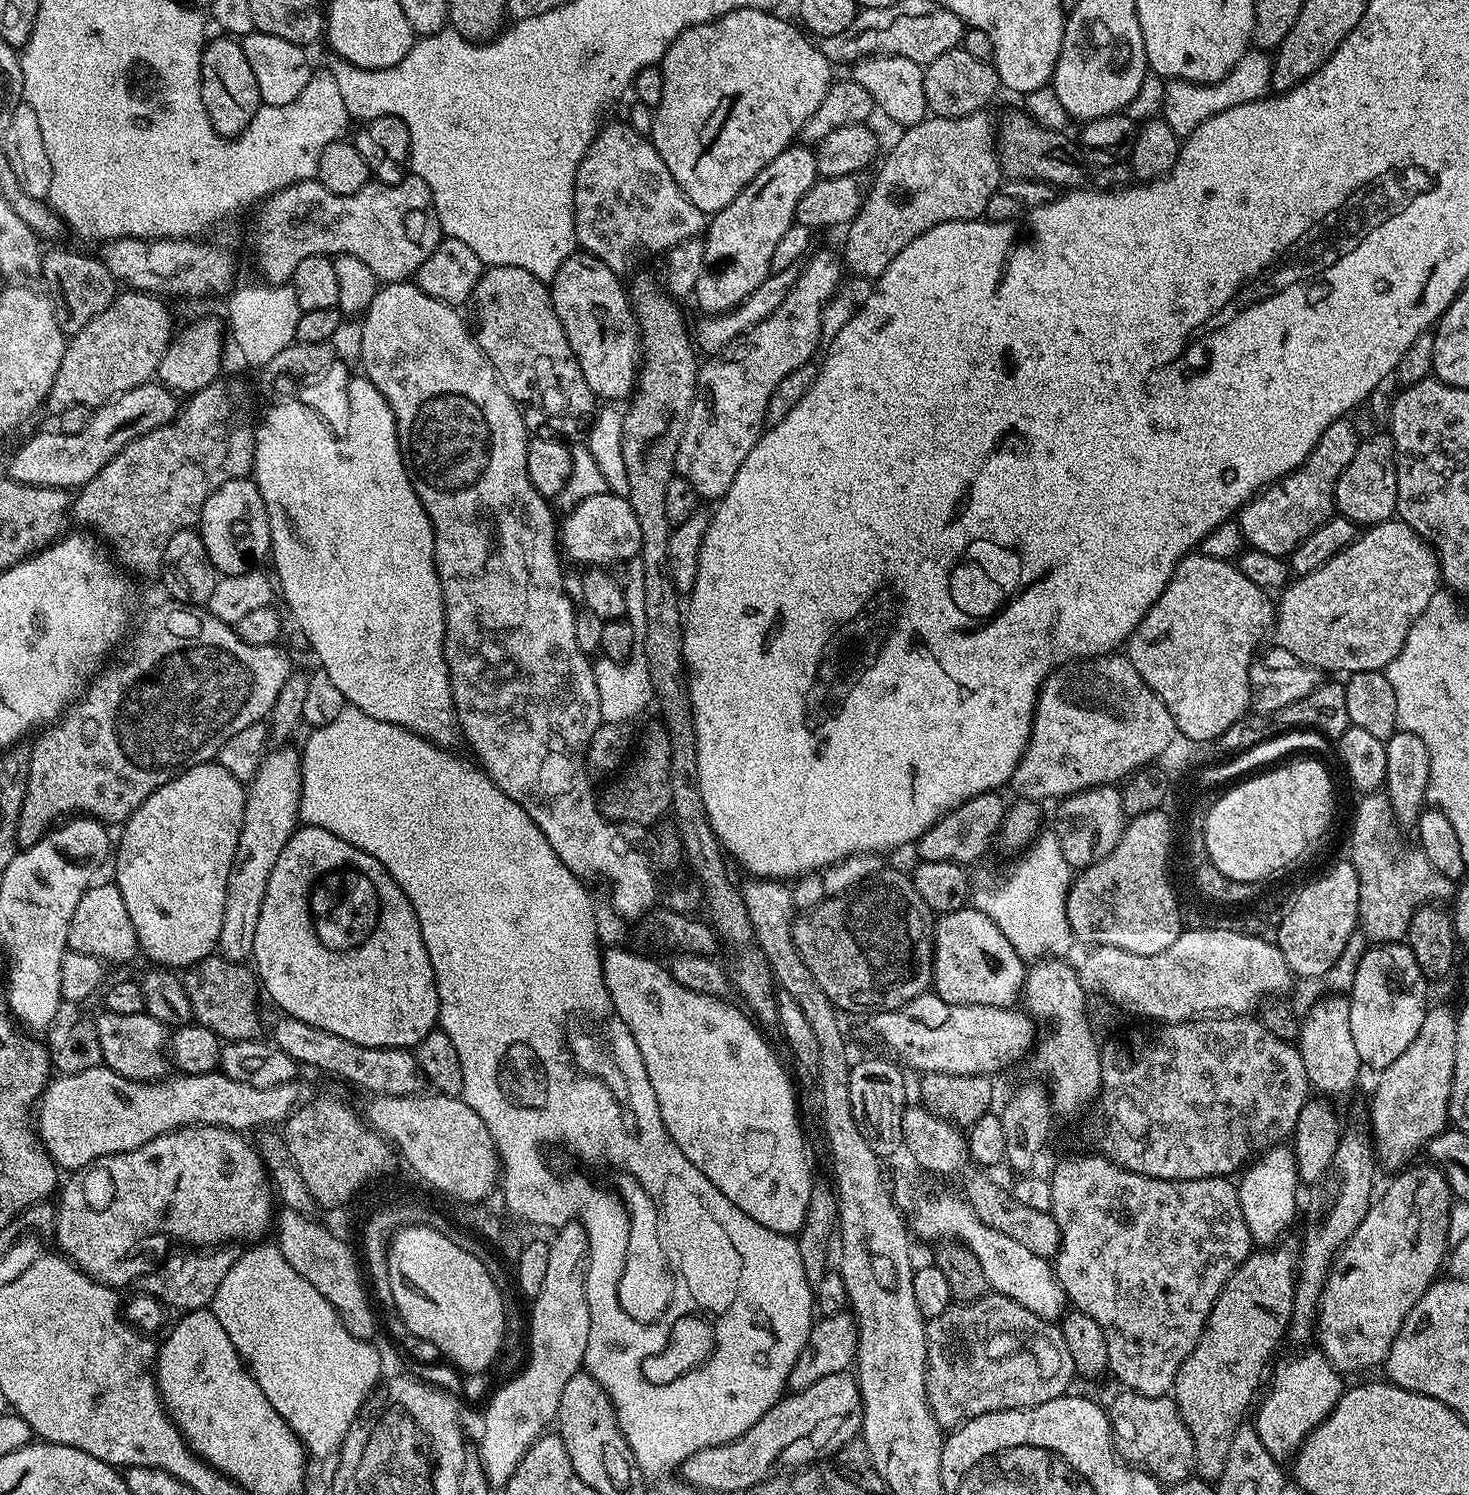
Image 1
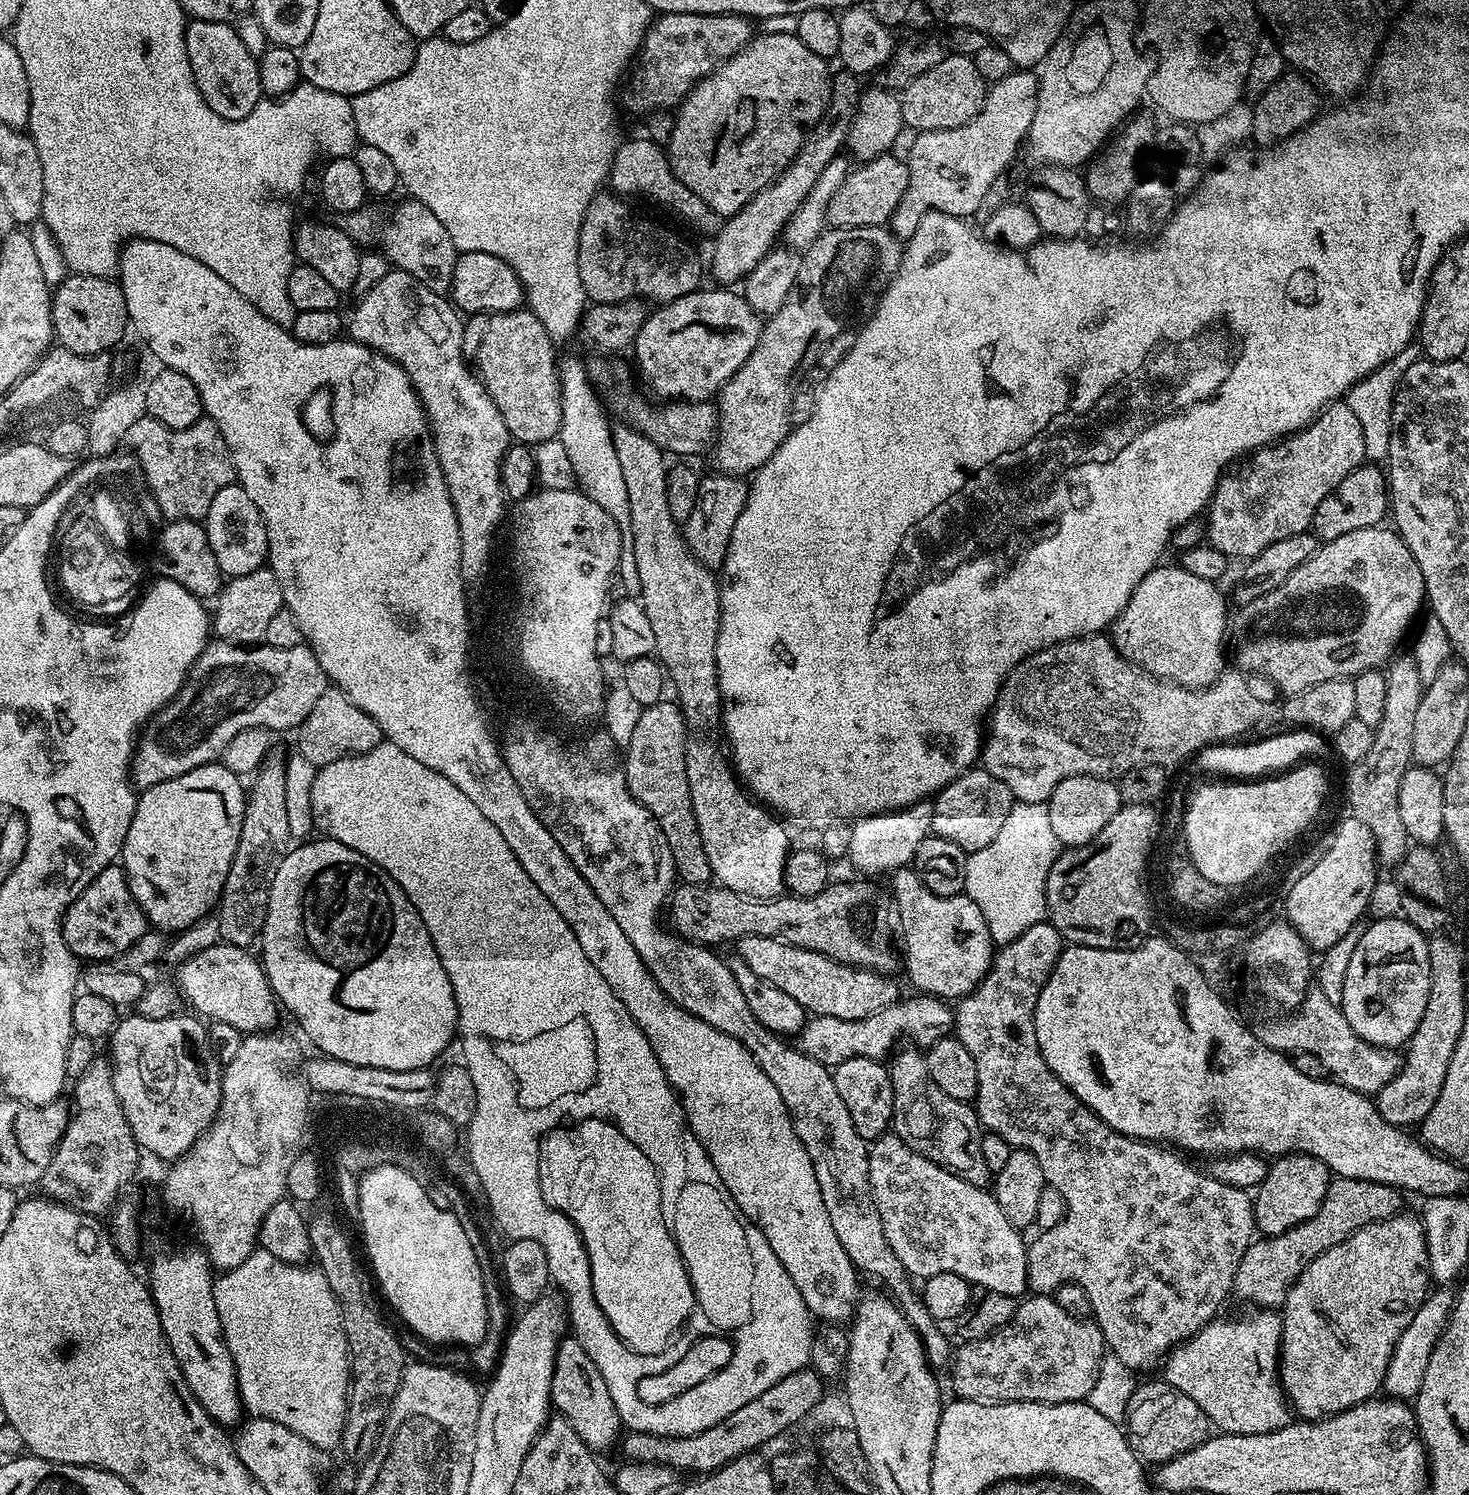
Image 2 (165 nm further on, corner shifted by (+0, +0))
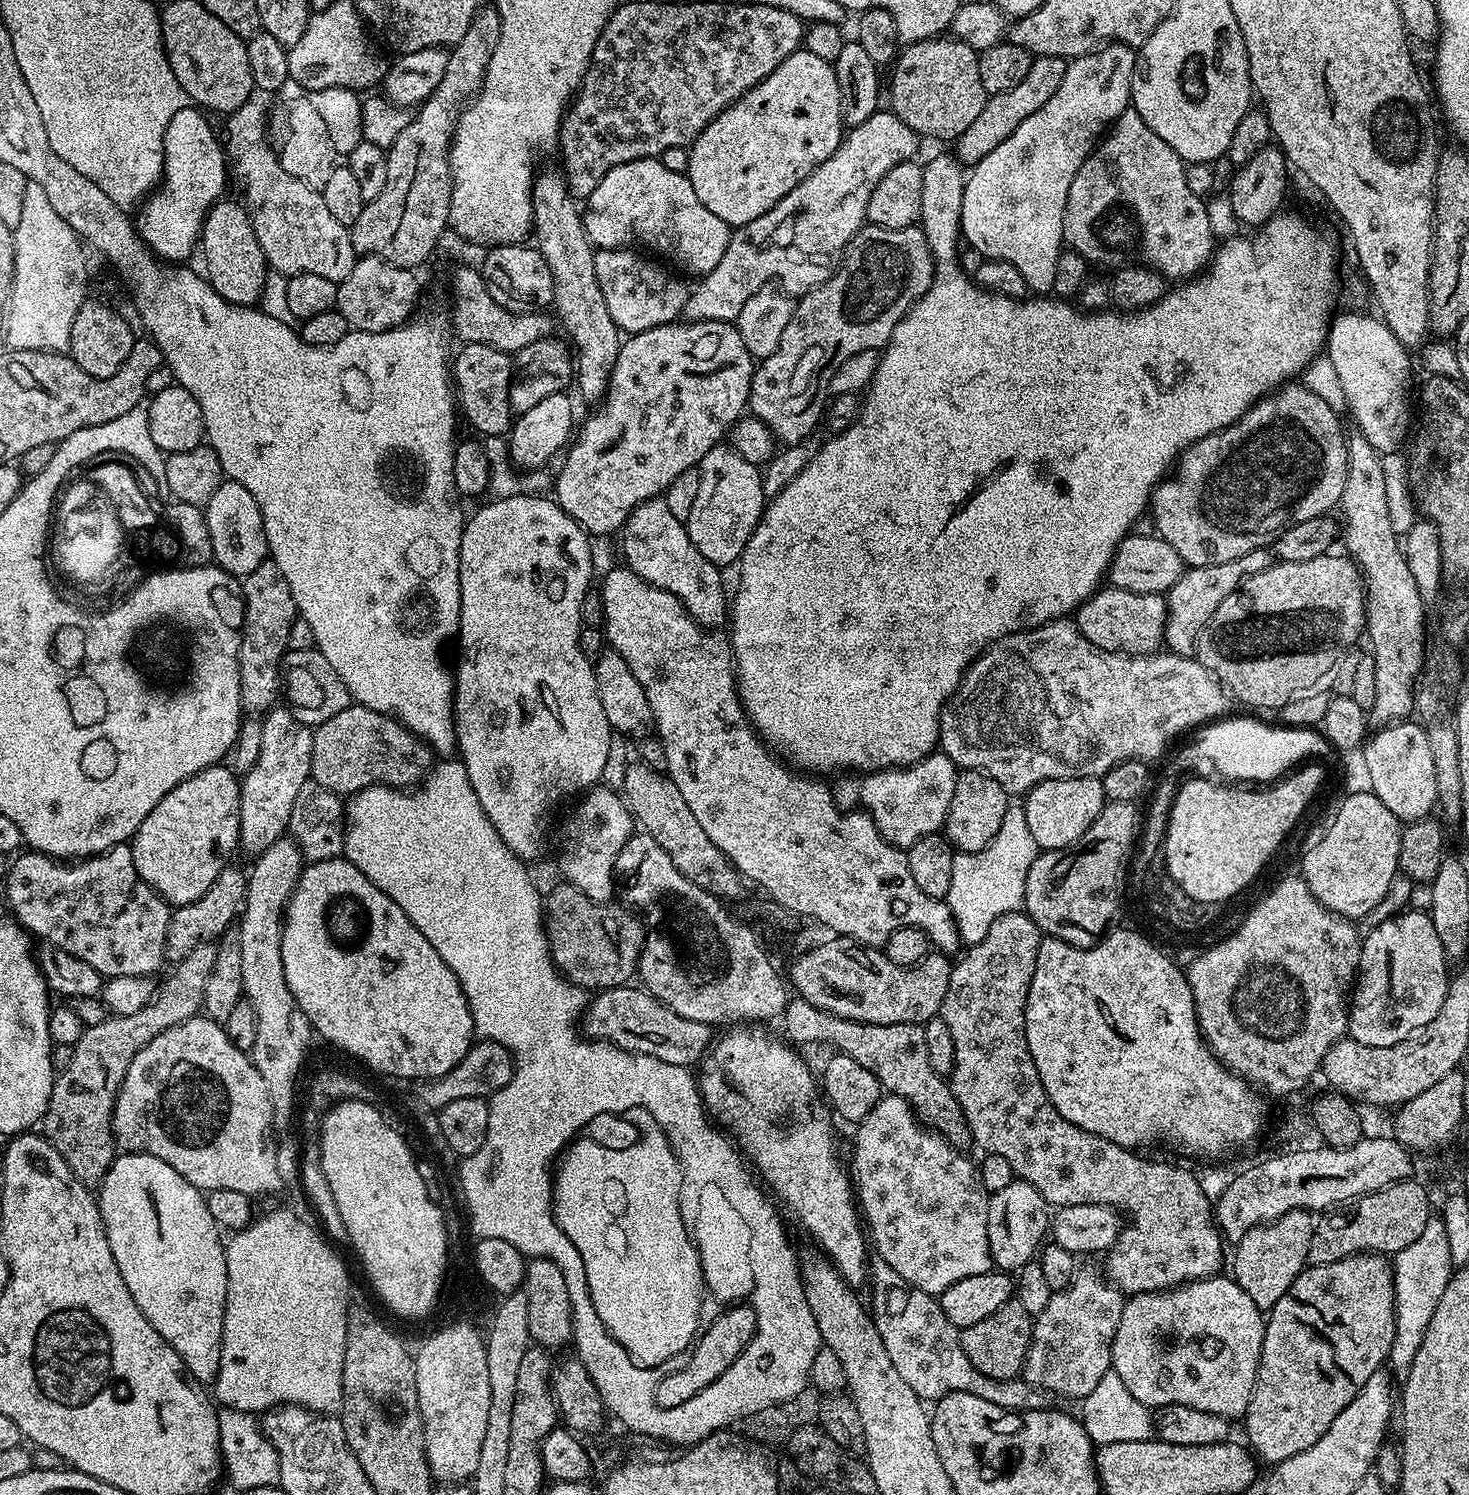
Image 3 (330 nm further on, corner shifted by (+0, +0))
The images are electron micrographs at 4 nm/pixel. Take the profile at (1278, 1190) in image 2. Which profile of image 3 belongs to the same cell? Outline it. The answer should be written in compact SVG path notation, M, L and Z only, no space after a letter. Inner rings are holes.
M1304 1208L1290 1210L1282 1214L1269 1224L1255 1224L1235 1243L1236 1253L1231 1253L1230 1268L1238 1286L1250 1294L1250 1298L1261 1310L1270 1310L1290 1290L1294 1278L1299 1272L1303 1272L1308 1264L1308 1251L1310 1250L1310 1238L1314 1234L1316 1225L1313 1213Z

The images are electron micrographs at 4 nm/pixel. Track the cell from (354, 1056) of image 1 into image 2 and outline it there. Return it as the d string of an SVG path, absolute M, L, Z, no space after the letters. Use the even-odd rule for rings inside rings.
M215 942L184 961L179 970L176 984L183 999L192 1004L193 1011L209 1021L225 1022L241 1034L271 1031L280 1010L269 986L263 963L252 956L249 949L233 944Z

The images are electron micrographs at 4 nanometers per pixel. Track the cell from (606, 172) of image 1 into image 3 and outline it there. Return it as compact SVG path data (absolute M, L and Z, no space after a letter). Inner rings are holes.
M631 247L601 248L594 258L594 274L598 274L598 286L602 286L606 310L610 310L610 318L614 318L624 334L654 330L654 326L679 321L690 291L689 285L684 285L674 273L636 252L639 251Z

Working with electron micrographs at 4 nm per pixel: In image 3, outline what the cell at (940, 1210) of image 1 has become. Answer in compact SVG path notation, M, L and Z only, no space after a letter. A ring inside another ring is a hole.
M891 1094L881 1095L879 1102L870 1110L870 1114L865 1120L859 1121L855 1125L856 1141L852 1144L852 1164L850 1163L850 1176L858 1185L858 1208L866 1221L866 1232L870 1237L871 1247L876 1247L875 1255L894 1270L894 1274L901 1276L910 1286L922 1290L926 1294L939 1297L940 1293L945 1292L954 1282L962 1278L970 1278L970 1274L986 1274L993 1271L994 1265L990 1246L988 1245L988 1235L986 1234L986 1218L988 1217L988 1197L989 1192L982 1186L979 1167L975 1163L964 1157L965 1153L961 1149L948 1143L944 1137L933 1132L931 1128L925 1126L918 1119L911 1104L907 1104L900 1096Z

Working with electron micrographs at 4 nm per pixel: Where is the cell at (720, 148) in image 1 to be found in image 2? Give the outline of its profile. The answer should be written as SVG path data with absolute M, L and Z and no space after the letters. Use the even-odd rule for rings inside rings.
M791 31L768 32L765 36L760 36L760 34L753 35L752 39L743 48L739 48L735 54L723 60L721 64L717 64L714 71L697 81L696 85L688 91L687 96L680 101L675 109L676 121L672 124L672 133L668 136L668 144L666 143L666 155L668 165L672 167L672 173L690 191L698 194L698 198L702 198L702 202L710 205L717 216L727 218L738 210L742 210L742 206L746 206L791 164L793 158L799 154L800 148L804 145L808 133L819 124L820 117L824 114L824 106L828 102L830 91L830 71L828 72L828 68L824 64L827 64L825 57L806 50L806 46L802 46L802 42Z

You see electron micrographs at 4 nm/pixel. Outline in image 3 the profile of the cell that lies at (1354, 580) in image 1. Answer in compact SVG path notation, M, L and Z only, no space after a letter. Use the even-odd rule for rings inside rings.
M1325 554L1318 558L1310 558L1310 562L1273 563L1272 567L1262 570L1262 574L1254 574L1249 580L1245 580L1239 588L1234 590L1234 594L1230 594L1230 598L1223 600L1222 606L1218 606L1218 610L1214 610L1214 618L1210 618L1210 622L1202 630L1199 638L1196 639L1194 656L1202 666L1206 666L1206 670L1210 670L1210 674L1215 676L1235 699L1237 696L1242 703L1249 704L1252 708L1278 710L1283 704L1288 704L1295 696L1303 696L1313 691L1319 685L1322 674L1326 674L1326 670L1330 670L1330 666L1334 666L1334 662L1341 659L1351 649L1348 647L1359 636L1361 639L1365 635L1366 593L1364 577L1360 575L1360 567L1356 565L1355 560L1347 555L1332 555Z

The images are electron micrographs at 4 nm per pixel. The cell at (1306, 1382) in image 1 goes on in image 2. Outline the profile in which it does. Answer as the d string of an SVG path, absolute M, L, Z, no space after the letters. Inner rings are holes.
M1244 1310L1241 1316L1229 1320L1211 1320L1183 1344L1177 1344L1163 1361L1164 1383L1182 1390L1186 1398L1194 1398L1206 1414L1209 1425L1217 1433L1262 1434L1284 1428L1290 1423L1290 1405L1281 1389L1278 1379L1278 1357L1282 1336L1282 1316L1276 1310Z

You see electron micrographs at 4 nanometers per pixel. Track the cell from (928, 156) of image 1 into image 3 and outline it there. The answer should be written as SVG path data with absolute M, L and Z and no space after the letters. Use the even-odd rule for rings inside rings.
M1035 57L1030 70L1026 70L1026 78L1022 78L1022 82L1014 86L1014 90L1002 90L1002 94L988 97L986 106L982 106L982 114L978 114L973 124L955 141L954 155L957 161L964 166L977 164L982 158L986 158L986 154L990 154L990 150L994 150L994 146L998 146L998 142L1010 138L1010 134L1014 134L1014 130L1018 130L1018 126L1022 126L1022 122L1026 122L1026 118L1034 114L1034 110L1046 106L1054 90L1062 86L1062 78L1066 78L1067 69L1068 60L1065 57Z

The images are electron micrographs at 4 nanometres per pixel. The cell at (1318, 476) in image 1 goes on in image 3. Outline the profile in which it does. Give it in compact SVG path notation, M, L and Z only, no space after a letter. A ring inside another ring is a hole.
M1289 382L1277 388L1275 392L1269 392L1253 408L1246 410L1246 414L1242 414L1240 420L1235 420L1233 424L1226 426L1220 432L1215 432L1194 442L1181 454L1170 474L1160 481L1159 488L1152 494L1150 516L1152 512L1152 520L1156 523L1155 531L1166 542L1170 542L1170 546L1174 546L1174 550L1178 550L1178 554L1184 559L1188 568L1197 568L1198 566L1230 562L1234 558L1242 558L1242 554L1250 554L1250 550L1268 548L1276 537L1281 536L1292 524L1301 524L1310 518L1318 518L1331 513L1342 498L1348 469L1348 436L1346 431L1344 432L1343 426L1340 425L1340 416L1336 412L1338 411L1335 407L1327 405L1318 394L1312 393L1300 382Z

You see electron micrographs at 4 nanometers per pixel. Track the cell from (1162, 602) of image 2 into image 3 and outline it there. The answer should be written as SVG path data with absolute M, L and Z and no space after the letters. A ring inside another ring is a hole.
M1111 586L1101 587L1074 613L1078 630L1095 648L1103 652L1125 652L1127 656L1150 656L1161 651L1167 620L1168 602L1163 595L1134 594Z

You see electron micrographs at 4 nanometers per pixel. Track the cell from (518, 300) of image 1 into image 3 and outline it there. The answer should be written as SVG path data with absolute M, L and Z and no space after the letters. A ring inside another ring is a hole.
M464 344L461 352L454 356L454 363L450 372L454 377L454 400L459 411L468 419L468 424L472 428L480 431L481 437L504 436L511 433L514 423L514 413L510 406L510 386L514 375L514 360L509 353L502 350L494 350L485 344Z

